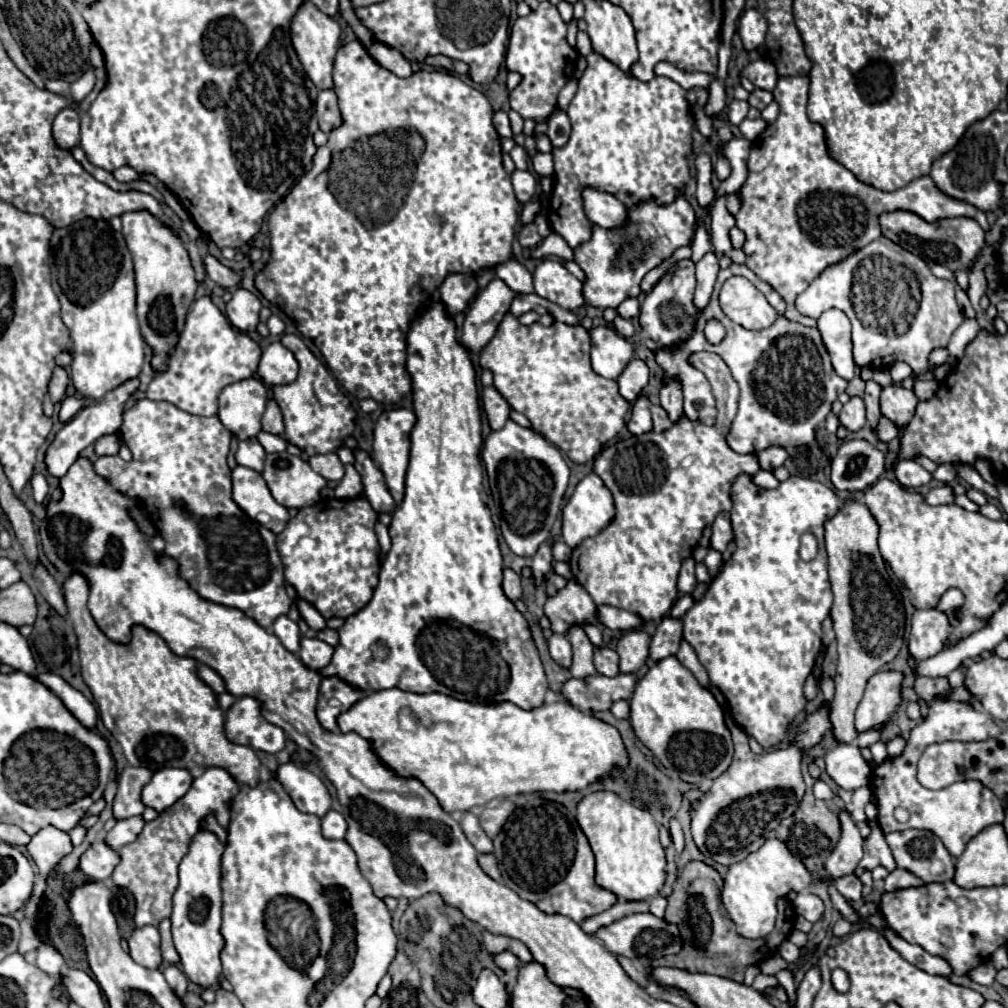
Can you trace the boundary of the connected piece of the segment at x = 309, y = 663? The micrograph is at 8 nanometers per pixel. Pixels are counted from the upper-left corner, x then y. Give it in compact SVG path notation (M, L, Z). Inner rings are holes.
M303 638L299 658L307 668L319 672L325 666L329 666L333 652L335 652L333 646L329 646L327 642L321 642L319 638Z

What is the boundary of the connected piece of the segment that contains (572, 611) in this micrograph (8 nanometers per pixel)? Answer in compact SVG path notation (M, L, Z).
M569 580L565 590L561 590L557 596L549 598L543 608L545 616L551 622L553 632L567 634L569 624L581 624L585 622L597 622L593 612L595 612L595 602L591 596L577 584L575 580Z

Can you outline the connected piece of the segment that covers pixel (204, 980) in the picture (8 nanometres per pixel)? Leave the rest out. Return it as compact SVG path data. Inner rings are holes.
M199 830L191 840L189 852L179 864L179 886L173 894L171 930L173 942L181 956L181 968L187 978L203 988L211 988L221 976L221 950L225 938L221 934L221 856L225 846L209 832Z

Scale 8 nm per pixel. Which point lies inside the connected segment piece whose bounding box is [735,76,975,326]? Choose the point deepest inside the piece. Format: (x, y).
(802, 211)

